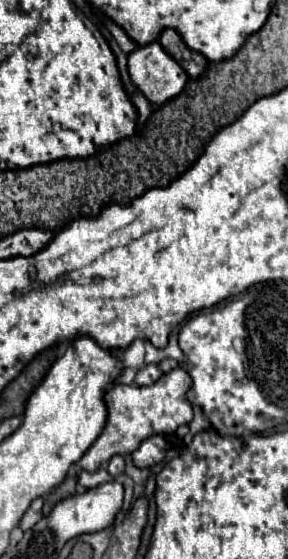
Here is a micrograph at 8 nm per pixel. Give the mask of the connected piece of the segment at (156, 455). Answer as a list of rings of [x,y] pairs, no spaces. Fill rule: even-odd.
[[[150,436],[140,444],[140,448],[136,452],[132,452],[132,460],[140,468],[148,468],[148,466],[162,462],[164,454],[166,454],[164,436]]]

